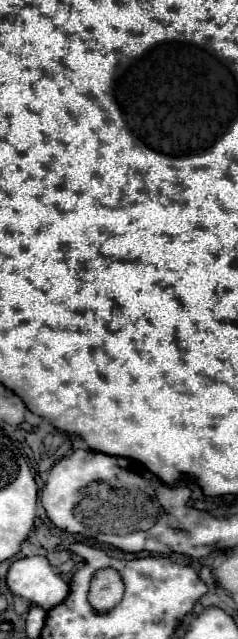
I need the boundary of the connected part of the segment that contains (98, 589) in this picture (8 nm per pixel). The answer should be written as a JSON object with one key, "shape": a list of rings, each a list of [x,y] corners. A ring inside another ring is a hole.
{"shape":[[[99,570],[91,582],[89,600],[97,612],[107,612],[123,598],[123,582],[115,570]]]}

